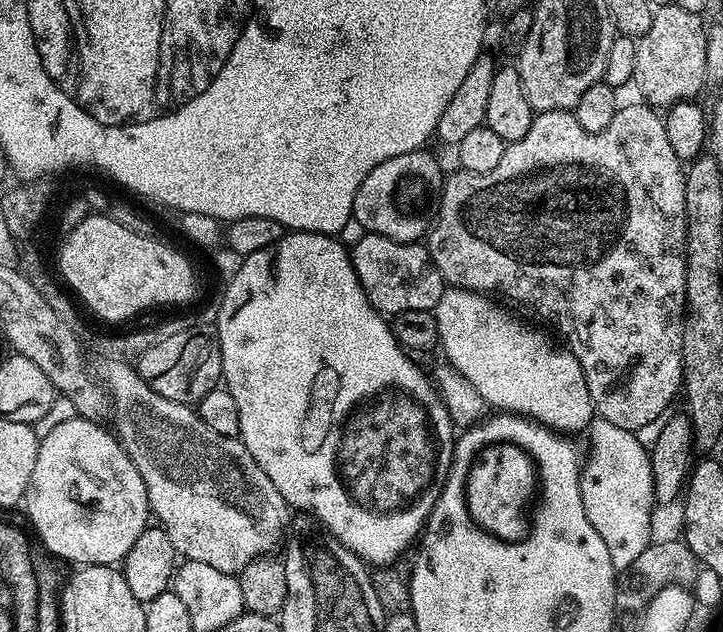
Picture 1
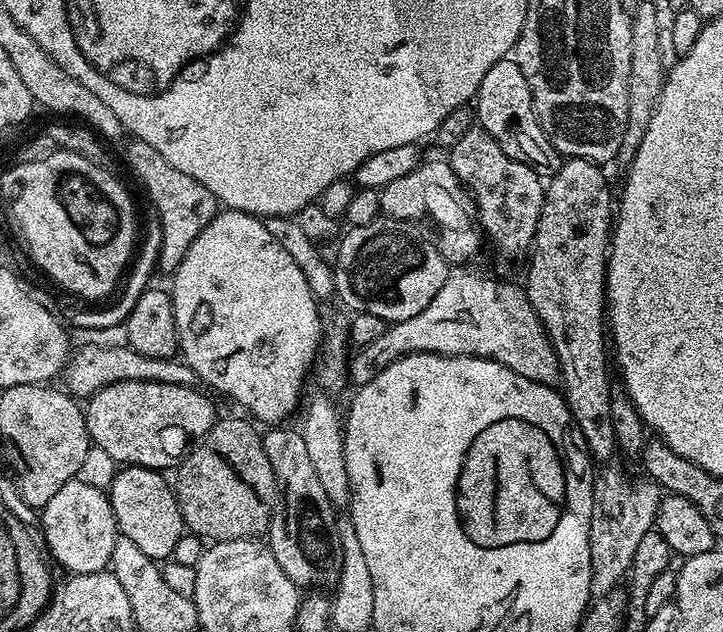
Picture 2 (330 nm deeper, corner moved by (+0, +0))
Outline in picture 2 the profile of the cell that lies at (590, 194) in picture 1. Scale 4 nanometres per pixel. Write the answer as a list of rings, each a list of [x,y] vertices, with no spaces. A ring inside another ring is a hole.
[[[432,160],[429,164],[428,161],[422,162],[410,170],[410,174],[394,178],[394,182],[390,182],[387,188],[379,189],[380,211],[394,220],[411,220],[427,226],[436,248],[449,265],[464,266],[479,250],[482,241],[476,205],[464,183],[454,174],[451,164],[440,160]]]

